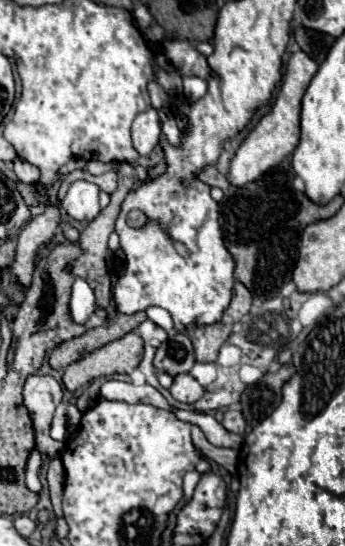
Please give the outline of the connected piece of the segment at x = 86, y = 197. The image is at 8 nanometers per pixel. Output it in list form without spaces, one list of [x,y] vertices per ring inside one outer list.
[[[78,180],[68,188],[68,194],[60,206],[70,218],[90,222],[100,212],[98,194],[100,194],[98,186],[94,186],[92,182],[86,182],[86,180]]]

